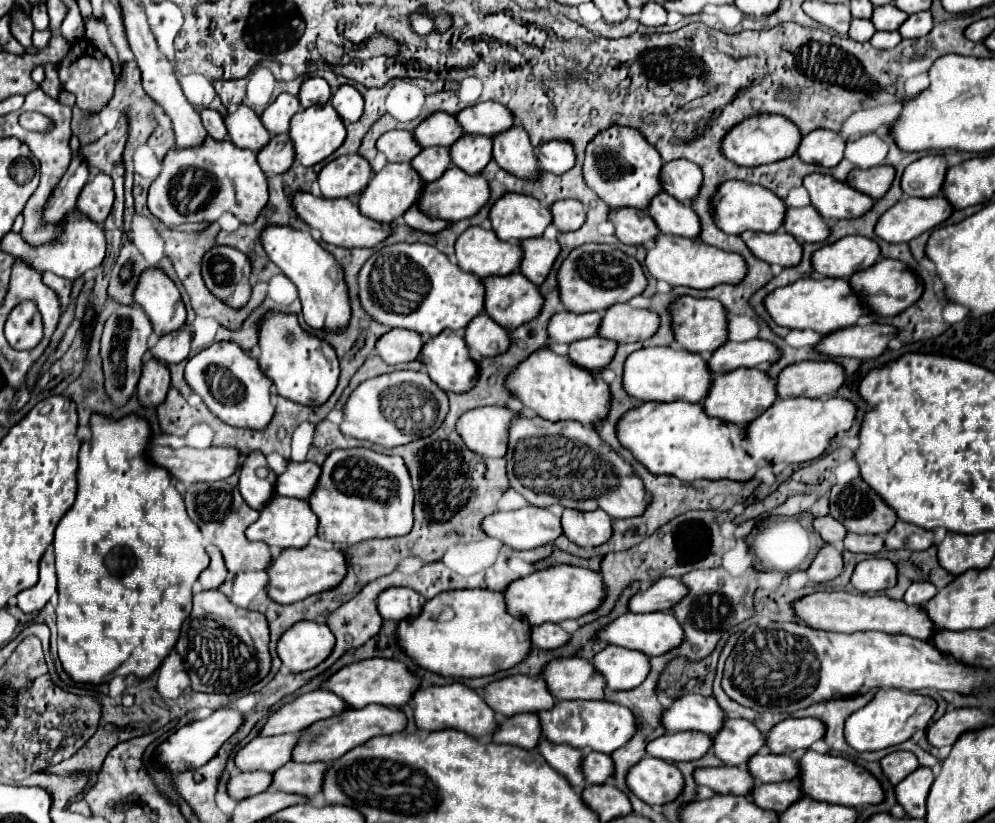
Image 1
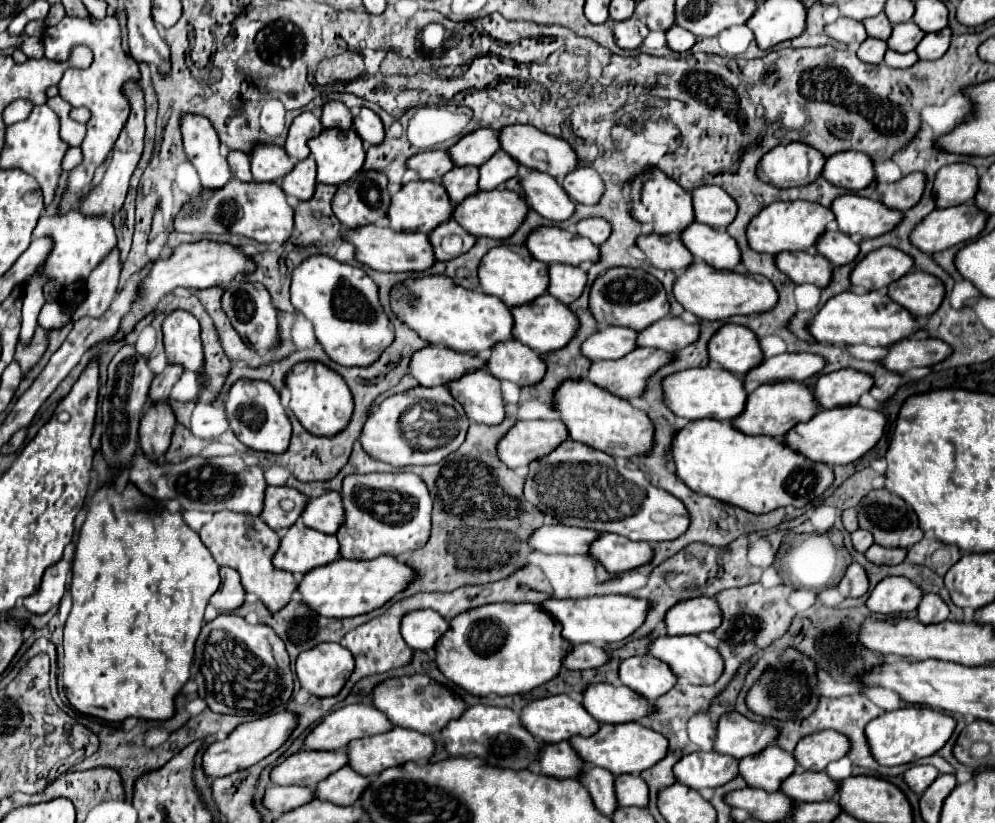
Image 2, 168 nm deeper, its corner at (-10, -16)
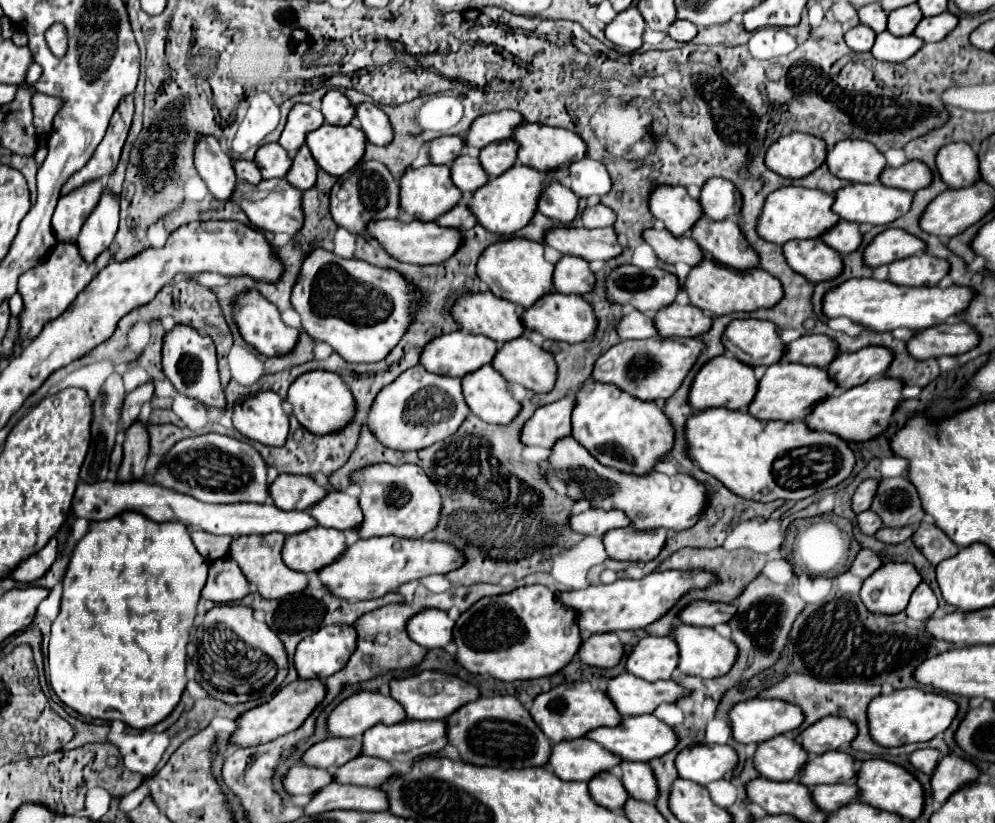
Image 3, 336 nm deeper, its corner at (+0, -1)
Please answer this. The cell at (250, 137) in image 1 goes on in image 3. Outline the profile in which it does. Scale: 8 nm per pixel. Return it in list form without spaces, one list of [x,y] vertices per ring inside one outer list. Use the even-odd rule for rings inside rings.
[[[278,143],[262,145],[262,147],[256,151],[254,163],[258,165],[258,169],[260,169],[260,173],[262,173],[262,179],[284,177],[286,171],[290,169],[290,165],[292,165],[288,153],[286,153]]]

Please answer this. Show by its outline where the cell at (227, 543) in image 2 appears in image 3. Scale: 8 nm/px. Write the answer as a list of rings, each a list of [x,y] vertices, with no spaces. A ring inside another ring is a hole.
[[[266,533],[266,535],[248,535],[248,537],[236,537],[232,539],[228,555],[240,565],[242,573],[246,575],[248,583],[254,585],[254,589],[264,599],[280,599],[292,593],[298,593],[306,587],[308,579],[306,573],[296,573],[288,569],[280,557],[280,549],[284,543],[284,535],[280,533]]]

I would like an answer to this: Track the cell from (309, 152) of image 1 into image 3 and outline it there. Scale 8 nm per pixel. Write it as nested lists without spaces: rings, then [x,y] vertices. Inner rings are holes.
[[[328,125],[308,133],[306,145],[312,151],[312,157],[320,169],[340,177],[350,171],[364,155],[366,137],[356,125]]]

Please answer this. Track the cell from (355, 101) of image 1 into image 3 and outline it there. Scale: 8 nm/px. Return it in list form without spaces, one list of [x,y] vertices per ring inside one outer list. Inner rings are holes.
[[[374,103],[356,105],[356,117],[360,129],[366,133],[366,139],[374,145],[388,145],[392,141],[392,127],[388,117]]]

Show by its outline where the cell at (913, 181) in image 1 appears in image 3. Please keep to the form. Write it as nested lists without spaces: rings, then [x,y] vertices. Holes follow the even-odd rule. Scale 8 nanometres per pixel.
[[[950,143],[936,155],[940,179],[950,187],[968,187],[978,181],[978,155],[968,143]]]

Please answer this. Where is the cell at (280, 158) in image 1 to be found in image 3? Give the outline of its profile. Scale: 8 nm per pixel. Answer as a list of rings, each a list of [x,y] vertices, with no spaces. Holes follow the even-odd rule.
[[[302,145],[300,151],[296,153],[296,157],[292,159],[292,169],[288,171],[286,181],[290,185],[294,185],[300,191],[310,189],[316,183],[316,161],[310,155],[308,145]]]

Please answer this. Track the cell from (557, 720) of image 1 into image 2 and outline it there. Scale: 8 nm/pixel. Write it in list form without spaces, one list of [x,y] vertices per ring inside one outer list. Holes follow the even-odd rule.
[[[640,722],[602,724],[594,736],[590,736],[590,738],[574,736],[574,740],[570,740],[570,744],[576,748],[576,752],[584,758],[586,764],[606,768],[614,776],[640,774],[646,768],[652,768],[654,764],[658,764],[658,760],[662,760],[668,752],[668,740],[662,734],[658,734],[656,730],[642,726]]]

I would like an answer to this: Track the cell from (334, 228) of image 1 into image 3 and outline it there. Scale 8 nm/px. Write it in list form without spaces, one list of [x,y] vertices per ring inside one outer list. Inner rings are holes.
[[[382,219],[382,221],[370,221],[368,223],[368,237],[378,241],[384,251],[404,263],[414,263],[414,265],[432,265],[432,263],[442,263],[448,259],[460,245],[462,235],[456,229],[444,229],[436,225],[434,221],[424,223],[424,221],[408,221],[408,219]]]

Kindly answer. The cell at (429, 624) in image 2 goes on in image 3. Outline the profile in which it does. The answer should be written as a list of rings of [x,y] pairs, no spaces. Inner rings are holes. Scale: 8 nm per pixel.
[[[422,609],[408,619],[408,637],[426,649],[440,649],[452,643],[454,621],[440,609]]]

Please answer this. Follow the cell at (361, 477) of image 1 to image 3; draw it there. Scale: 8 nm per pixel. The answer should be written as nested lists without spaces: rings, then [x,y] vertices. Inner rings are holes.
[[[374,463],[368,467],[360,467],[350,475],[350,483],[360,487],[358,503],[362,507],[364,519],[362,525],[352,529],[356,537],[368,539],[376,535],[396,535],[408,539],[420,539],[430,533],[440,515],[440,495],[434,483],[426,477],[426,473],[412,463],[392,465],[392,463]]]

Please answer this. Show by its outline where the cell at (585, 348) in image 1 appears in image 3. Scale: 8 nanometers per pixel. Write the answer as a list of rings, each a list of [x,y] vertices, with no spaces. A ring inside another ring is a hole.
[[[660,335],[640,339],[640,341],[620,341],[610,347],[604,355],[596,359],[592,369],[592,379],[600,383],[614,383],[622,391],[644,399],[668,399],[686,377],[690,367],[694,365],[698,353],[704,349],[704,343],[698,339],[664,339]]]

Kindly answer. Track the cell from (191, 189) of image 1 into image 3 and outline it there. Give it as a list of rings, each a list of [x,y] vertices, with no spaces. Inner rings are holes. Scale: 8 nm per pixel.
[[[270,179],[270,181],[260,181],[258,187],[252,187],[246,181],[238,181],[236,183],[236,191],[234,191],[234,195],[232,195],[230,201],[240,205],[240,209],[246,213],[246,217],[250,219],[250,223],[254,227],[270,231],[270,233],[288,233],[288,235],[294,235],[296,231],[302,229],[302,223],[304,223],[304,215],[302,215],[302,209],[300,209],[300,199],[302,199],[302,191],[296,189],[296,187],[292,187],[286,179]],[[250,189],[266,191],[266,195],[262,199],[256,199],[256,201],[246,201],[246,193]],[[238,193],[242,193],[240,201],[238,201]]]

